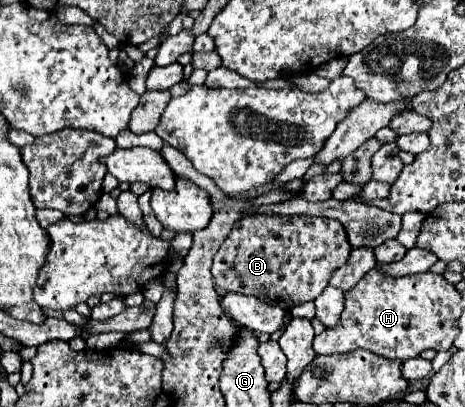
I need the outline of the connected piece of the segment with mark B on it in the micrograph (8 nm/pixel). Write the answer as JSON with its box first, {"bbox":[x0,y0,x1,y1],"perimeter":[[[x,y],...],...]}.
{"bbox":[211,216,351,310],"perimeter":[[[243,216],[233,224],[231,234],[215,254],[211,274],[215,284],[227,292],[255,296],[267,304],[291,310],[297,304],[315,300],[323,292],[331,274],[349,258],[351,246],[347,242],[345,228],[341,228],[339,220],[311,216]]]}

